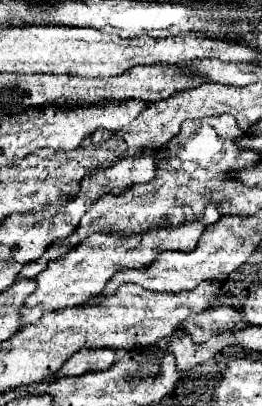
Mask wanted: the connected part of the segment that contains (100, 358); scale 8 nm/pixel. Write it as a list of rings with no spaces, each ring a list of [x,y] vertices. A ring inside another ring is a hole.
[[[80,350],[74,354],[58,374],[54,374],[54,380],[60,376],[82,376],[86,372],[98,372],[98,370],[108,370],[116,362],[116,352],[114,350]]]

